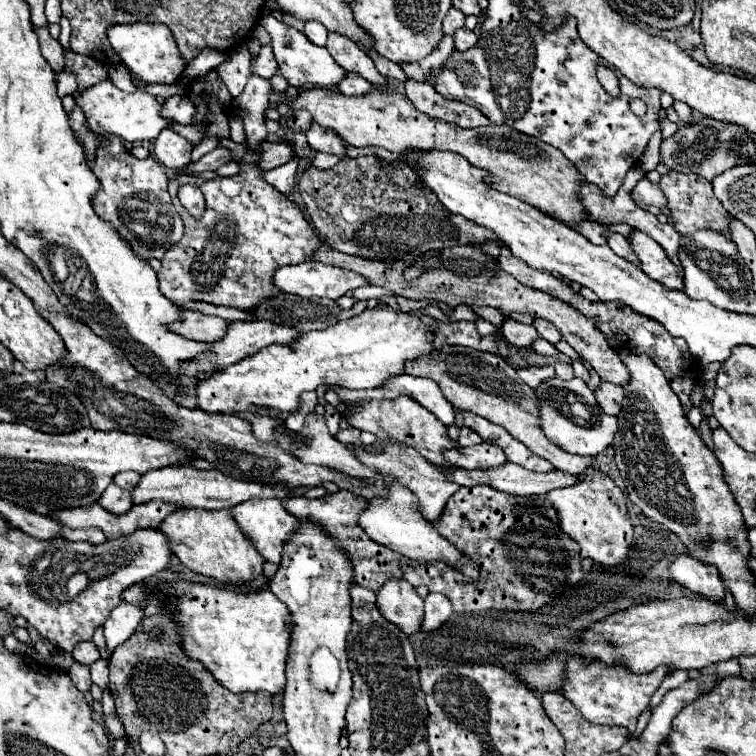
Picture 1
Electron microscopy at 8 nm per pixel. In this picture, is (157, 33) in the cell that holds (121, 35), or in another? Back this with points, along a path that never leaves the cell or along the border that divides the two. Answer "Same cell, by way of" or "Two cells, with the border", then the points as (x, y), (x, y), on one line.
Same cell, by way of (155, 35)

